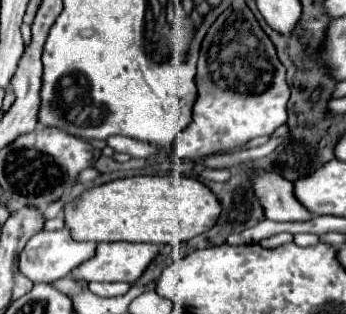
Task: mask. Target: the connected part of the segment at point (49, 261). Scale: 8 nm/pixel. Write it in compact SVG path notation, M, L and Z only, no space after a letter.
M68 228L54 230L54 232L40 232L34 234L28 244L24 246L20 254L20 270L24 276L28 276L32 282L52 282L58 278L68 276L76 266L86 262L96 254L96 244L94 242L78 242L72 238Z

